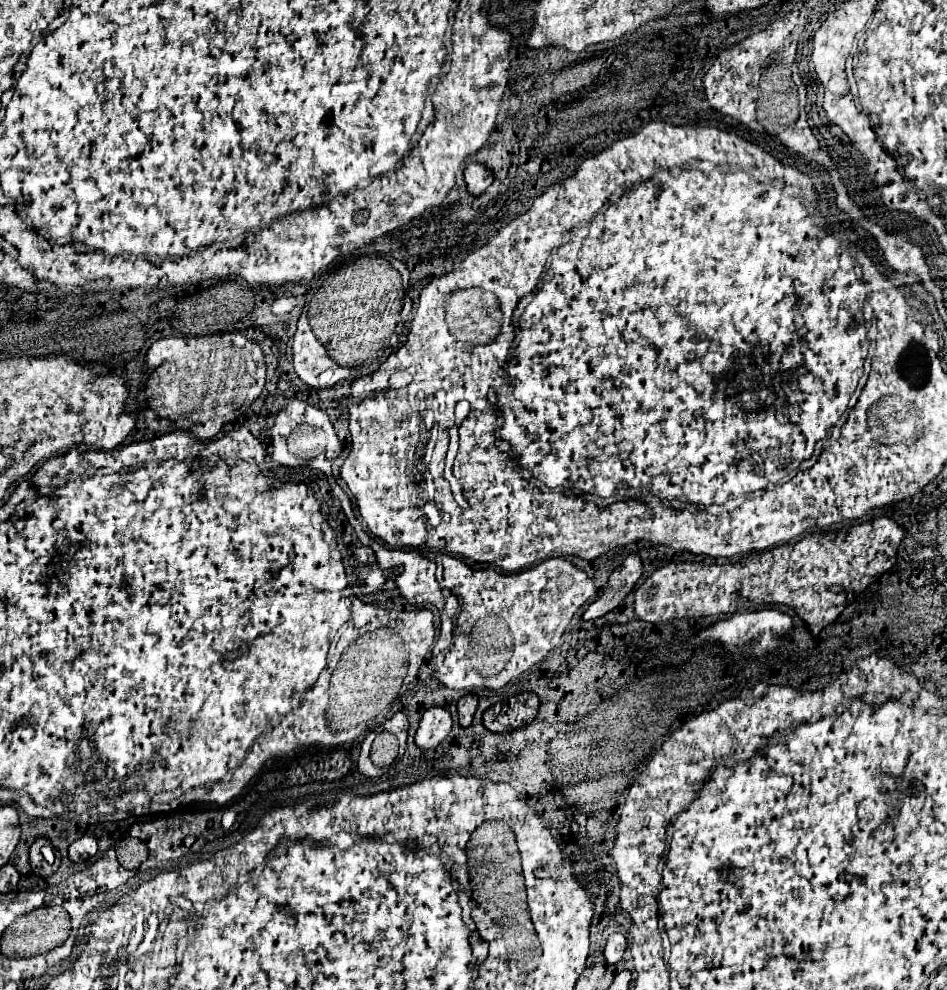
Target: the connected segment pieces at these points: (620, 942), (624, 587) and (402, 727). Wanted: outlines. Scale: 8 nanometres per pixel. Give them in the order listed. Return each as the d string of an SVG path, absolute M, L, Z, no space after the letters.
M615 933L607 939L607 945L605 945L605 959L609 963L617 963L621 957L623 957L623 951L625 951L625 945L627 945L627 939L621 935L621 933Z
M631 553L627 555L627 559L623 561L623 565L619 565L611 577L609 577L609 583L603 591L601 597L597 597L589 607L587 611L583 613L583 619L589 621L589 619L597 619L601 615L605 615L607 611L615 609L635 587L635 583L639 581L643 573L643 563L641 563L641 557L637 553Z
M395 713L395 715L383 725L383 729L389 731L389 733L393 733L393 735L397 735L397 739L399 739L398 757L400 759L404 755L407 745L409 729L409 720L407 716L405 713Z

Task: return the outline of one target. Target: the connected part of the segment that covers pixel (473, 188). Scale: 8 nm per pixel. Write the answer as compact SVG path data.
M469 163L469 167L465 169L465 183L467 191L477 197L493 183L493 173L479 163Z

